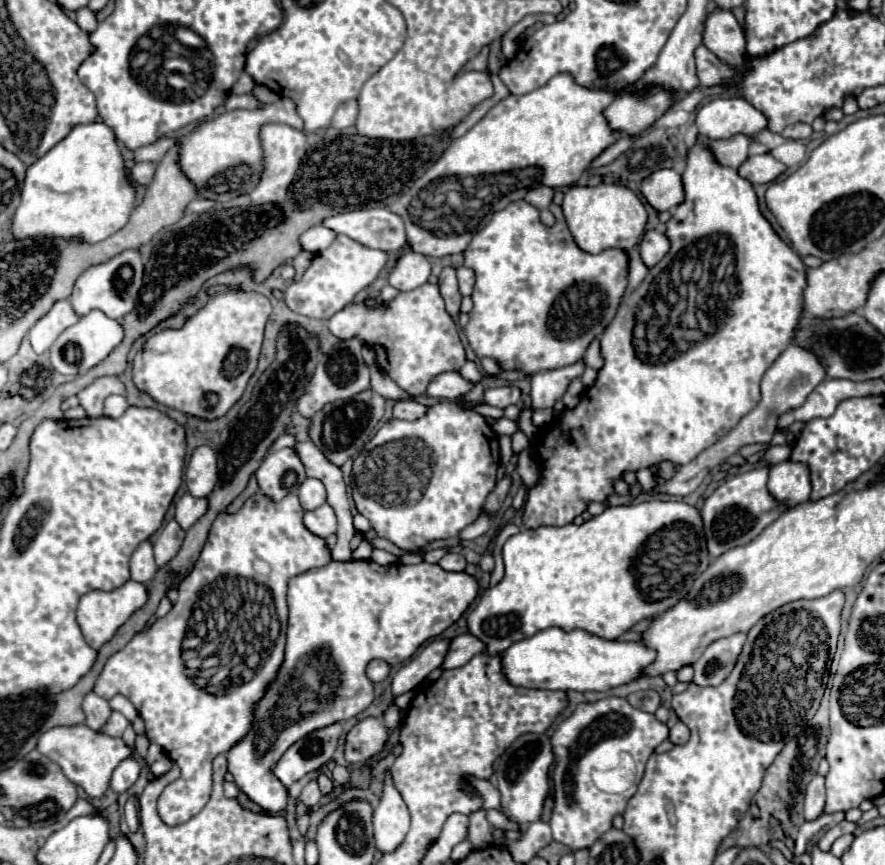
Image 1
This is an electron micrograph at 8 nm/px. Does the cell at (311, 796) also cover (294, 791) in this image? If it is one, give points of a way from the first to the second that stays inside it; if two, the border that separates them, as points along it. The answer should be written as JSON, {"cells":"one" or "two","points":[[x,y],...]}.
{"cells":"two","points":[[299,799],[302,789],[313,778],[318,777]]}

